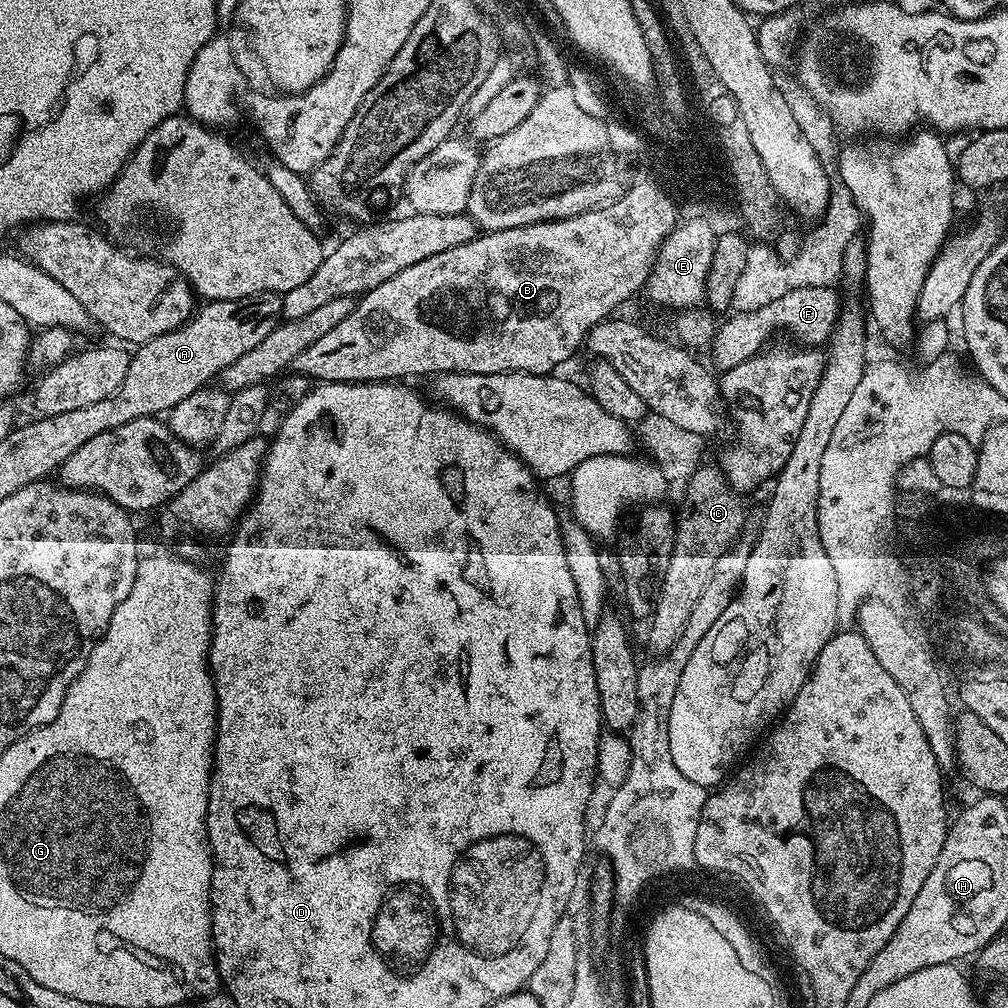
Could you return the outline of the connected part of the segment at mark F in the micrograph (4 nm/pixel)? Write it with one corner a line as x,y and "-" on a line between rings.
835,287
802,288
791,290
788,294
770,302
760,309
746,311
745,316
729,315
724,325
715,329
710,352
716,355
716,364
720,370
727,370
746,362
752,356
760,355
764,344
781,328
793,336
800,346
824,346
832,338
836,321
840,319
842,303

